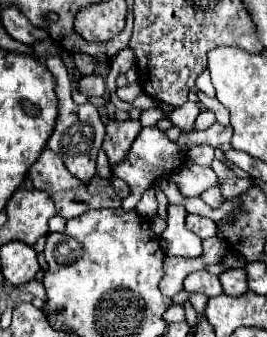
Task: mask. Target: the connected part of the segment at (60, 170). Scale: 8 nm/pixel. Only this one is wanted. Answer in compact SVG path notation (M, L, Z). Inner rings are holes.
M44 148L44 150L42 150L40 158L38 158L38 160L30 166L28 176L30 176L32 184L34 184L34 188L44 190L46 194L50 194L50 198L52 198L52 200L54 200L54 204L56 204L58 214L60 214L60 216L64 216L64 218L80 216L80 214L84 214L84 212L86 212L86 210L90 210L90 208L106 206L106 202L108 202L108 208L118 208L118 206L120 206L120 198L118 198L118 196L116 196L116 192L112 190L110 180L108 180L108 188L102 188L98 194L94 194L94 192L90 190L90 186L88 186L88 184L78 182L78 178L74 178L74 176L66 170L66 166L64 166L62 158L60 158L58 154L54 154L50 148Z

